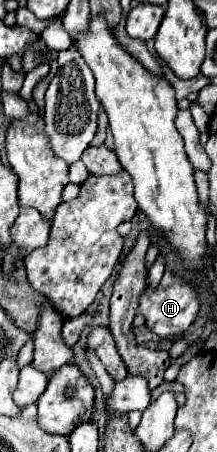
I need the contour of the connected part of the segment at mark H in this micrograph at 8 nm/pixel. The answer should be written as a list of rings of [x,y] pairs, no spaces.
[[[166,270],[158,290],[146,288],[144,296],[140,298],[138,314],[142,314],[146,318],[146,326],[154,334],[158,334],[162,338],[168,338],[168,336],[184,334],[188,330],[188,326],[194,322],[194,318],[198,314],[198,308],[200,308],[200,304],[198,304],[198,294],[196,294],[194,286],[192,284],[184,284],[182,280],[172,276],[170,270]]]

